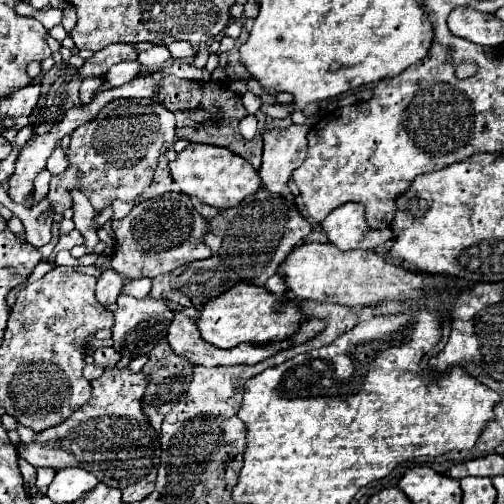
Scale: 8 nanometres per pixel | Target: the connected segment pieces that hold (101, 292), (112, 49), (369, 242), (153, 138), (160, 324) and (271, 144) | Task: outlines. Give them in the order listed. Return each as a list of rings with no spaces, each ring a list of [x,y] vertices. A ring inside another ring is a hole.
[[[112,269],[102,271],[102,277],[98,279],[98,285],[96,285],[96,299],[98,299],[98,303],[100,303],[100,305],[114,303],[116,297],[120,295],[122,287],[124,287],[122,275],[114,273]]]
[[[108,45],[106,49],[94,53],[94,57],[90,57],[86,61],[86,65],[80,69],[80,77],[90,77],[90,75],[106,75],[108,69],[120,61],[134,61],[138,59],[138,53],[134,51],[134,45]]]
[[[346,203],[334,209],[322,221],[322,229],[326,231],[330,243],[334,243],[342,251],[376,249],[378,245],[394,237],[390,227],[370,229],[370,225],[366,225],[364,205],[358,203]]]
[[[116,99],[108,103],[94,121],[78,127],[70,137],[70,167],[50,179],[48,201],[54,213],[66,213],[72,209],[70,189],[74,187],[92,201],[98,213],[116,199],[136,201],[142,191],[150,187],[158,157],[168,151],[174,141],[174,113],[164,109],[156,99]],[[78,171],[82,171],[82,177],[78,177]]]
[[[122,293],[116,303],[118,303],[118,309],[114,313],[112,339],[114,339],[114,349],[118,353],[136,358],[143,354],[148,355],[150,349],[154,349],[160,341],[166,341],[166,333],[168,333],[174,313],[170,311],[164,299],[152,299],[152,297],[136,299]]]
[[[306,125],[264,129],[264,155],[258,173],[266,189],[282,195],[288,201],[294,201],[294,195],[288,189],[288,179],[306,159],[308,131],[310,129]]]

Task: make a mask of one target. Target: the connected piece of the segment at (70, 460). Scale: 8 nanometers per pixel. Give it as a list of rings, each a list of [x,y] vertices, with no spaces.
[[[108,367],[104,369],[104,375],[92,381],[92,397],[82,409],[74,411],[72,417],[68,417],[62,425],[44,429],[42,433],[34,435],[34,441],[28,445],[18,445],[18,457],[28,461],[34,467],[50,467],[54,471],[66,469],[66,467],[82,467],[86,471],[92,471],[94,477],[110,487],[116,487],[122,491],[122,501],[136,503],[142,501],[142,497],[148,497],[154,491],[154,481],[158,475],[160,465],[160,437],[148,423],[144,411],[142,411],[142,397],[148,385],[148,373],[132,373],[128,367]]]

